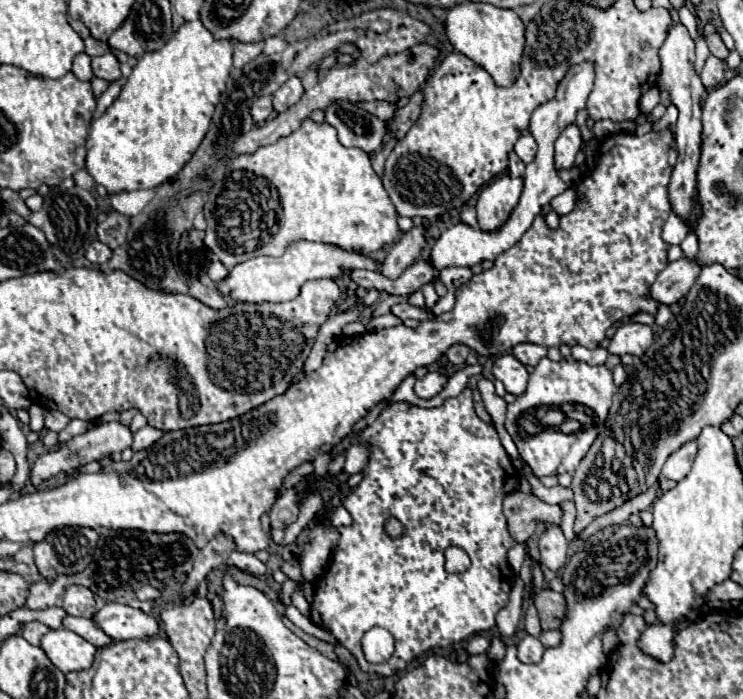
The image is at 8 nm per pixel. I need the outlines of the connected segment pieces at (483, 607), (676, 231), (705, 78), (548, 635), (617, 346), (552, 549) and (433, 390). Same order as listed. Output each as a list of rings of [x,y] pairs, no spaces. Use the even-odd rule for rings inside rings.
[[[468,387],[458,397],[446,399],[440,407],[434,407],[434,409],[422,409],[422,407],[416,407],[416,405],[410,405],[410,403],[392,403],[392,405],[388,405],[388,409],[368,429],[364,429],[364,433],[358,435],[358,443],[364,443],[364,445],[370,447],[370,457],[368,457],[366,467],[362,469],[362,475],[364,475],[362,481],[344,499],[344,507],[352,515],[352,525],[338,527],[340,539],[338,539],[336,551],[332,555],[332,561],[330,561],[328,569],[320,577],[316,577],[316,581],[312,581],[312,585],[314,585],[314,599],[312,599],[312,605],[310,605],[310,619],[312,621],[316,619],[318,625],[330,629],[334,633],[334,637],[338,639],[338,643],[344,645],[354,655],[354,659],[358,661],[358,665],[360,665],[360,669],[364,673],[376,673],[380,677],[392,677],[394,673],[404,671],[410,661],[422,657],[430,649],[446,649],[446,647],[456,645],[456,643],[460,643],[464,639],[470,639],[474,635],[486,633],[486,631],[490,631],[496,625],[494,617],[508,603],[508,593],[512,591],[512,581],[516,579],[516,573],[512,571],[512,567],[508,563],[508,549],[512,549],[516,545],[516,541],[514,541],[514,537],[508,531],[508,523],[506,523],[506,517],[504,517],[504,511],[502,511],[502,501],[504,501],[504,497],[508,493],[512,493],[518,487],[520,475],[518,475],[516,467],[512,465],[506,449],[502,447],[500,437],[496,433],[496,427],[492,423],[484,423],[476,415],[474,403],[472,403],[472,391]],[[390,517],[398,519],[404,525],[404,535],[390,537],[386,533],[384,523]],[[450,545],[460,547],[460,549],[464,549],[468,553],[472,565],[464,573],[448,573],[444,569],[444,549],[450,547]],[[372,627],[388,629],[392,633],[394,641],[396,641],[394,655],[386,663],[382,663],[382,665],[372,665],[362,655],[360,639]]]
[[[670,213],[668,221],[664,223],[664,231],[662,231],[662,239],[668,243],[668,245],[678,245],[686,233],[688,233],[688,225],[684,221],[680,221],[674,213]]]
[[[708,57],[704,67],[702,67],[702,83],[706,89],[712,89],[716,85],[720,85],[724,81],[724,61],[720,61],[718,57]]]
[[[548,630],[542,631],[540,635],[540,641],[543,646],[547,649],[548,647],[557,647],[562,639],[562,635],[559,630]]]
[[[626,323],[622,329],[616,331],[608,345],[608,353],[612,355],[636,355],[642,357],[644,351],[652,345],[652,329],[642,323]]]
[[[550,525],[542,533],[542,537],[538,541],[538,547],[540,547],[542,561],[550,571],[558,571],[558,569],[564,567],[568,541],[566,541],[566,537],[564,537],[564,533],[562,533],[562,529],[558,525]]]
[[[426,373],[422,379],[418,379],[416,381],[416,385],[414,385],[414,391],[416,391],[416,395],[418,397],[422,397],[422,399],[432,399],[434,395],[438,395],[440,391],[442,391],[442,387],[444,387],[444,383],[446,383],[446,377],[444,377],[444,373]]]

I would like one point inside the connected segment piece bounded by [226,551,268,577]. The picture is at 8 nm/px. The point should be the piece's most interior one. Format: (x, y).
(249, 563)

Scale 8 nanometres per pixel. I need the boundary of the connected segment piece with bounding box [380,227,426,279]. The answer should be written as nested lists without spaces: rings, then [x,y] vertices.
[[[412,227],[412,231],[404,233],[400,237],[400,241],[396,241],[390,247],[390,251],[388,251],[388,255],[380,267],[380,273],[388,279],[400,277],[400,273],[422,255],[424,245],[426,245],[424,243],[424,229]]]

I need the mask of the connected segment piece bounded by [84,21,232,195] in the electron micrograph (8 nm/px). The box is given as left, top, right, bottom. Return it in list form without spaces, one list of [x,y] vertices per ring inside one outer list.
[[[190,21],[190,23],[184,23],[176,33],[174,37],[160,49],[160,51],[154,51],[154,53],[146,53],[138,59],[138,63],[134,65],[132,69],[132,75],[128,77],[126,85],[122,87],[122,93],[120,97],[112,103],[112,107],[108,107],[104,111],[102,117],[94,119],[92,125],[90,125],[90,131],[88,131],[88,137],[86,137],[86,171],[88,175],[94,179],[96,185],[102,185],[106,189],[108,195],[114,195],[114,193],[120,193],[120,191],[140,191],[140,189],[154,189],[158,187],[160,183],[172,179],[190,159],[192,159],[192,153],[198,149],[200,141],[204,139],[204,135],[208,133],[208,127],[210,127],[210,121],[212,121],[212,115],[214,115],[214,107],[216,103],[220,101],[220,95],[226,87],[226,79],[228,79],[228,73],[230,73],[230,67],[232,67],[232,41],[216,41],[212,37],[212,33],[208,29],[204,29],[204,25],[200,21]]]

